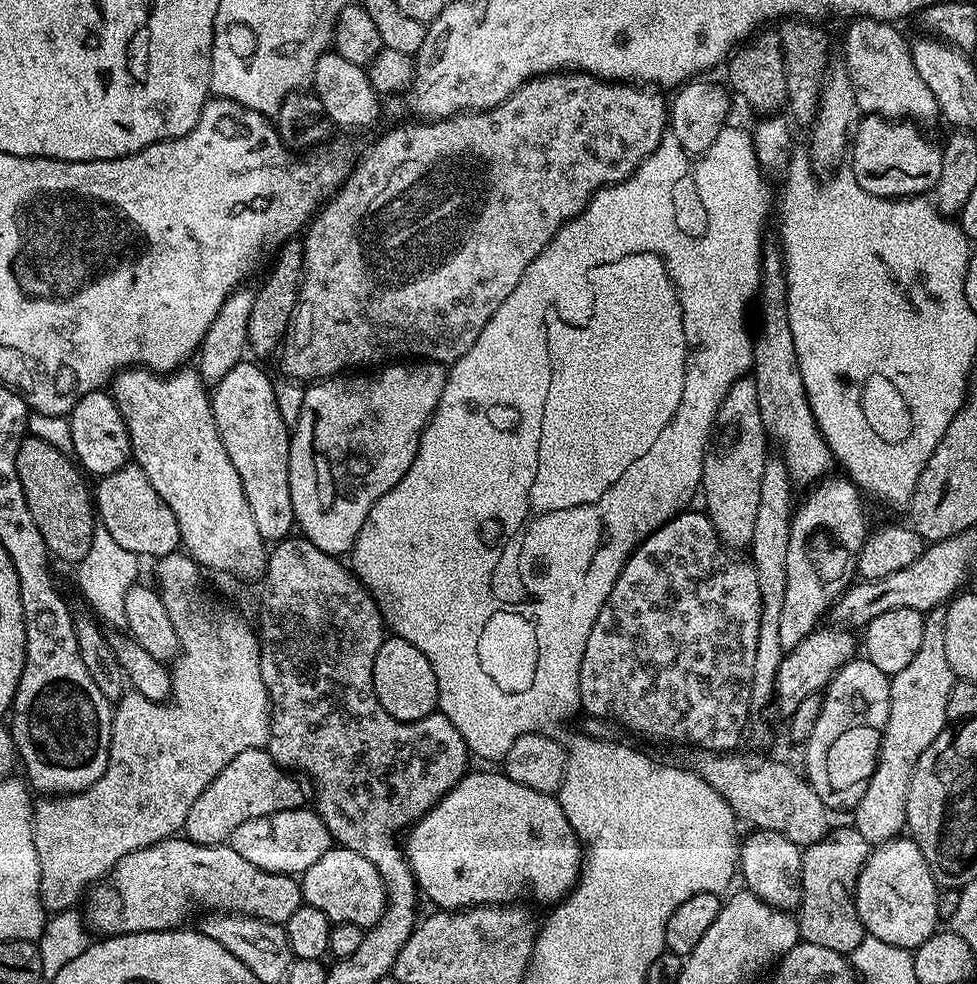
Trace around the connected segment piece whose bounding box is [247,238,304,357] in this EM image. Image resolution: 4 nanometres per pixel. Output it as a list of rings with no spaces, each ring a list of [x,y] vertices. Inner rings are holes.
[[[296,238],[287,240],[280,245],[275,256],[276,261],[272,264],[272,273],[265,278],[264,285],[260,289],[255,289],[250,306],[247,351],[253,357],[268,356],[271,352],[273,355],[279,349],[296,305],[296,293],[300,289],[300,273],[304,266],[303,243]]]

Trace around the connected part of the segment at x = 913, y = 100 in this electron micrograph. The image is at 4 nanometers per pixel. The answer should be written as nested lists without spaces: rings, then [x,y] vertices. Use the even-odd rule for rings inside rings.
[[[886,20],[851,21],[844,36],[844,60],[852,89],[856,95],[856,106],[861,113],[886,116],[890,120],[921,122],[937,119],[936,98],[930,86],[922,80],[914,66],[909,41],[899,32],[895,23]]]

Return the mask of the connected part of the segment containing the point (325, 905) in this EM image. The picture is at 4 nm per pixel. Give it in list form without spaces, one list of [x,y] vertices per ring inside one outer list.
[[[333,846],[299,877],[303,903],[322,910],[333,924],[353,924],[362,929],[374,927],[384,912],[384,883],[378,870],[354,850]]]

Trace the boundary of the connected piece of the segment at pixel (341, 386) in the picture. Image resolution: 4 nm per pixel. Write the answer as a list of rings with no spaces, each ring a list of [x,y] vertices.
[[[392,362],[373,372],[373,376],[340,374],[305,387],[302,410],[290,432],[290,502],[294,502],[295,527],[318,550],[337,558],[351,553],[374,502],[410,470],[424,427],[440,401],[446,368],[439,362]]]

